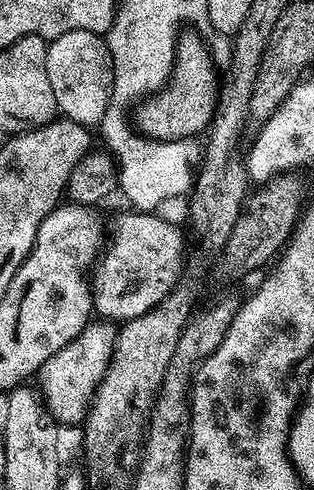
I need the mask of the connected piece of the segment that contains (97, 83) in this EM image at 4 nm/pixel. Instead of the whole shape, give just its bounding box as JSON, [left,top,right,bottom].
[46,30,111,129]

